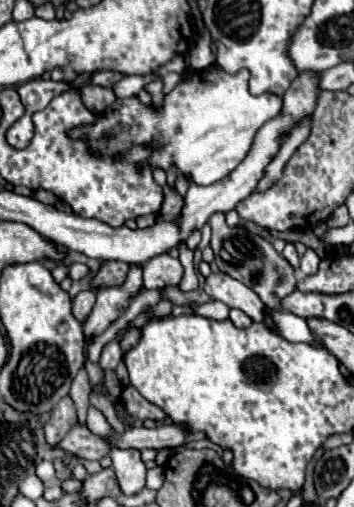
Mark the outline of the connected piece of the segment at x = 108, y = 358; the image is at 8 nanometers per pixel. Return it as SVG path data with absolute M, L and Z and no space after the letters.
M127 329L118 333L117 338L105 345L102 350L99 364L102 370L115 370L122 359L122 350L120 347L120 339L126 333Z

